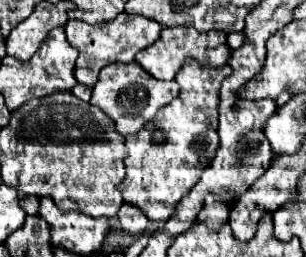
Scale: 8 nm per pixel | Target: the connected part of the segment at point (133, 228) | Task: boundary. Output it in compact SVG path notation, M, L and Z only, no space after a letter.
M121 206L119 214L117 214L119 222L121 222L121 228L125 234L129 236L141 236L145 232L145 226L147 226L147 218L145 216L139 216L139 218L131 218L129 216L129 206Z

